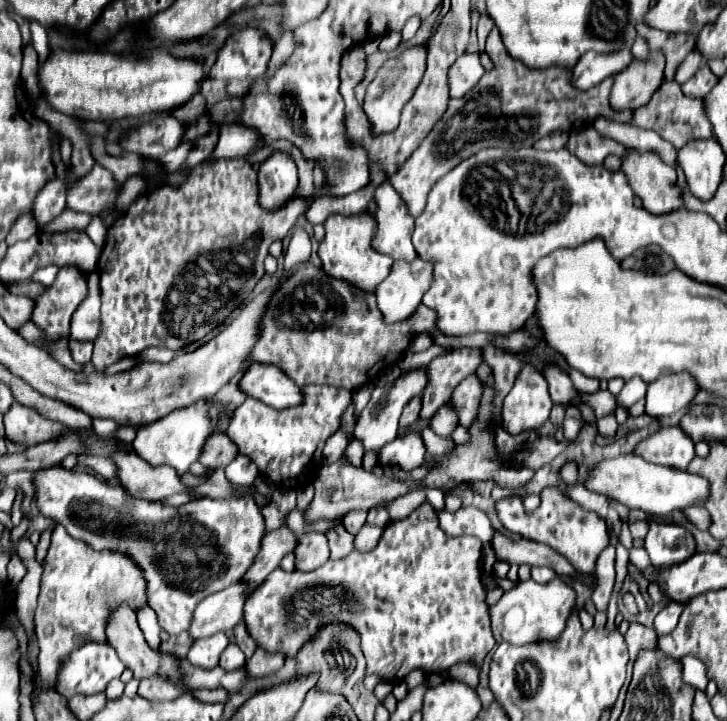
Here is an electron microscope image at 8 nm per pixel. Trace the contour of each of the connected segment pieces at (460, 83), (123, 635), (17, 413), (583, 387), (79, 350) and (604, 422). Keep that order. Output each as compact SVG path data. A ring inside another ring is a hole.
M484 40L484 48L479 50L478 53L464 53L460 56L460 60L456 60L456 64L452 66L452 72L450 72L450 96L452 98L462 98L468 90L472 90L476 84L478 84L478 80L482 78L482 74L484 74L484 68L482 68L482 64L480 64L479 52L485 49L486 40Z
M118 604L118 606L110 612L108 624L106 624L106 640L108 640L108 644L118 652L120 660L134 672L134 678L142 680L142 678L160 674L160 676L172 678L172 680L180 686L180 682L176 680L176 658L174 658L172 654L162 654L160 650L152 650L152 648L148 646L148 642L146 642L144 636L142 636L142 630L140 630L138 624L136 624L136 614L134 614L132 608L128 608L128 604Z
M12 402L10 410L4 414L4 428L6 438L16 444L22 444L24 448L56 438L64 432L58 422L40 416L34 408L20 406L18 402Z
M568 368L566 374L570 376L570 380L572 380L572 384L578 388L578 392L586 392L586 394L598 392L598 384L600 384L598 380L588 380L588 376L586 376L586 378L580 376L580 372L576 372L574 368Z
M70 340L70 352L72 358L78 364L86 364L92 358L92 342L78 342L78 340Z
M606 416L606 418L600 418L600 420L598 420L596 428L598 428L598 432L600 432L602 436L612 438L612 436L616 434L616 430L618 430L618 424L616 424L616 418L614 418L614 416Z

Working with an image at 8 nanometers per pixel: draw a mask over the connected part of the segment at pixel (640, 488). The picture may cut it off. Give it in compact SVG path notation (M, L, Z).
M626 454L618 458L608 458L596 462L586 480L582 482L586 490L612 498L628 508L644 510L652 516L666 516L674 510L684 510L690 504L704 504L708 500L708 482L696 474L688 474L678 468L660 468L656 464L648 464L640 456Z

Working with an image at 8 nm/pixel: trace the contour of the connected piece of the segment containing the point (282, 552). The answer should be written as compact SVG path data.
M286 526L276 530L276 532L266 534L262 540L260 552L258 552L256 560L252 562L252 566L248 568L248 572L244 574L242 582L246 582L250 590L258 588L266 580L266 576L278 568L280 560L296 548L296 542L298 540L296 540L294 532L288 530Z

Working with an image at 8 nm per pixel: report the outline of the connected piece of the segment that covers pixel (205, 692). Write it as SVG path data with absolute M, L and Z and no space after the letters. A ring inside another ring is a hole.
M223 688L195 690L193 695L206 703L224 703L228 699L228 692Z

